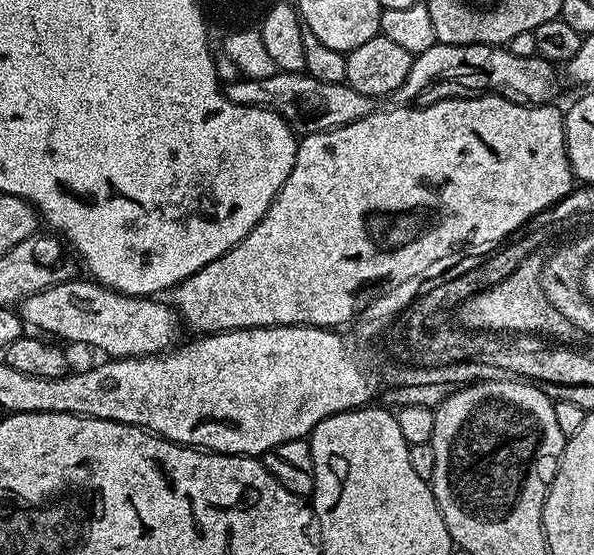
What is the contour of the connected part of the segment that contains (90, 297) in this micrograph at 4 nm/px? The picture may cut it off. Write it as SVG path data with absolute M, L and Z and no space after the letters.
M94 280L57 282L54 286L18 303L17 313L28 327L36 326L67 342L84 342L104 350L108 359L149 358L170 351L176 345L175 333L181 327L176 311L154 297L133 298L119 294Z

